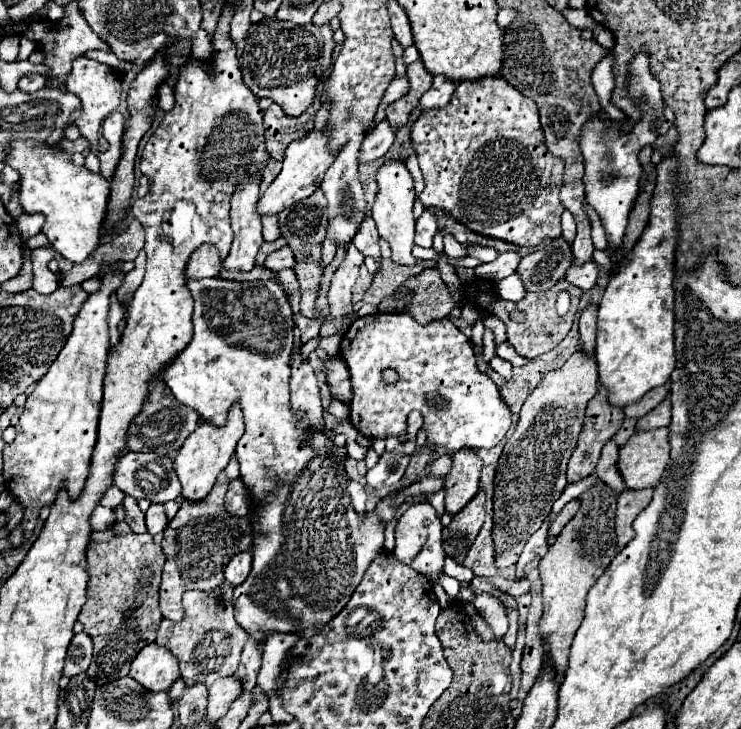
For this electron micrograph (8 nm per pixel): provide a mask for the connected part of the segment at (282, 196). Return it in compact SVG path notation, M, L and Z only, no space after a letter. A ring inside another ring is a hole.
M312 130L308 132L304 138L294 140L288 148L286 148L286 156L284 156L284 166L282 172L278 174L278 178L268 186L268 190L262 194L260 202L258 202L258 212L262 216L266 214L278 214L284 208L308 198L324 180L324 172L330 168L330 164L336 160L336 152L328 150L328 130Z

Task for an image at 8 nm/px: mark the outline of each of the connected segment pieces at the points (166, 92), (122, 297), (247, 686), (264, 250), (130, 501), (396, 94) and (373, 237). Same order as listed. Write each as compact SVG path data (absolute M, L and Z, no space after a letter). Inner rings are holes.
M162 84L160 86L160 92L158 92L158 104L162 110L172 110L174 108L174 92L168 84Z
M144 250L139 252L134 262L135 268L124 275L123 283L115 293L121 304L126 304L132 299L133 293L143 280L146 269L146 253Z
M248 638L244 652L242 652L240 666L234 672L236 680L242 684L242 690L246 690L246 692L256 686L256 676L260 672L260 656L262 656L262 646L256 646L256 642L252 642L252 638Z
M278 238L276 242L264 242L262 246L260 246L260 250L258 250L258 256L256 256L256 266L264 266L264 260L266 260L266 256L268 254L272 254L272 252L276 252L278 248L282 248L286 242L284 242L284 238Z
M126 496L124 498L124 508L126 508L126 524L132 528L132 532L144 534L146 524L144 524L144 514L138 508L138 500L132 498L132 496Z
M402 76L402 78L396 78L394 82L390 82L390 86L378 106L374 121L378 123L386 119L385 111L388 104L392 104L394 100L400 100L400 96L406 96L406 94L408 94L408 76Z
M366 218L356 234L356 238L352 240L354 246L366 254L366 256L372 256L374 260L382 262L382 256L380 256L380 246L378 246L378 240L380 240L380 234L376 230L376 224L372 218Z

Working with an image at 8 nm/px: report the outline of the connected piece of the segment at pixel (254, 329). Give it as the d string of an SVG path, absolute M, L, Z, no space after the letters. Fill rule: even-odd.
M200 278L200 280L188 280L188 288L194 298L194 338L192 342L178 354L178 358L162 372L168 388L176 396L180 404L186 404L194 408L202 420L212 422L214 426L222 426L226 422L228 410L232 408L234 402L240 404L242 414L244 414L244 424L246 424L246 434L242 436L238 444L236 458L240 462L240 480L244 482L250 502L252 502L252 530L254 530L254 540L252 540L252 570L248 578L234 588L234 610L236 610L236 622L260 644L268 640L272 632L282 632L282 634L300 634L300 638L310 638L316 636L334 616L340 614L340 610L348 604L350 596L358 588L368 564L384 546L384 522L378 516L370 516L368 520L360 522L358 514L352 508L350 496L348 496L348 484L346 484L346 472L344 472L344 462L348 460L348 450L346 446L336 446L328 434L322 430L312 430L312 440L310 446L302 446L302 436L308 426L302 424L302 414L296 414L290 406L290 354L292 354L292 340L294 340L294 320L292 320L292 310L288 300L284 298L282 288L274 280L254 280L254 282L230 282L230 280L220 280L220 278Z

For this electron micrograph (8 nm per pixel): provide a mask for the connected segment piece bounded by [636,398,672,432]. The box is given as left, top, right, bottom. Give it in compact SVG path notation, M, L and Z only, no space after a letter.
M666 398L664 402L660 402L654 410L650 410L644 418L638 420L636 424L636 430L654 430L654 428L662 428L662 426L668 426L670 424L670 398Z

